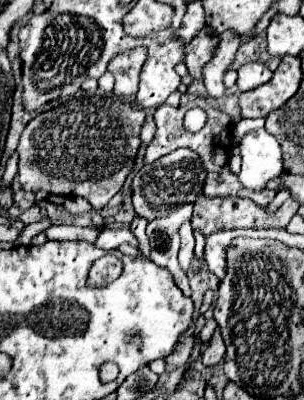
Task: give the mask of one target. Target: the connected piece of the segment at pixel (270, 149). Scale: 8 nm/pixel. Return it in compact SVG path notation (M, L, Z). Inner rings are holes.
M264 128L248 132L240 140L240 182L250 190L262 190L270 178L282 174L282 152L278 140Z

